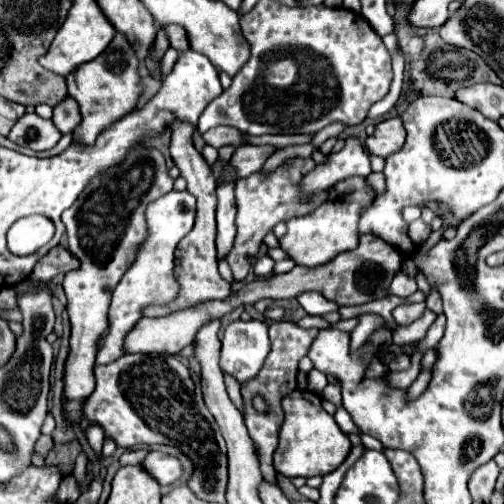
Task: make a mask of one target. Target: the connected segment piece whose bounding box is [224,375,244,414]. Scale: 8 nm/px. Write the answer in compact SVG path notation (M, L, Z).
M224 375L224 382L230 399L232 400L236 408L238 408L238 410L243 414L244 406L239 383L235 378L229 375Z

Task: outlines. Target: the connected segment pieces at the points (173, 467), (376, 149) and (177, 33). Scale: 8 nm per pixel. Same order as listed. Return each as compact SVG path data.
M148 452L148 456L140 462L140 466L162 486L176 482L182 474L180 462L172 456L162 454L162 452Z
M390 118L376 124L374 134L366 138L366 148L370 154L386 158L392 152L396 152L404 144L404 140L406 140L406 130L402 126L402 120Z
M172 24L172 26L164 26L164 32L166 32L166 36L168 36L172 48L176 48L176 50L180 50L180 52L186 52L186 50L190 48L190 46L188 46L186 32L184 32L182 26L176 26L176 24Z

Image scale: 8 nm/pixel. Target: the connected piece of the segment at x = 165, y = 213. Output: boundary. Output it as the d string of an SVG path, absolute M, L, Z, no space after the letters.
M172 190L164 194L162 198L148 204L146 210L146 222L148 222L148 238L142 244L136 262L130 266L130 270L122 276L120 284L114 290L112 304L110 304L110 334L104 342L104 348L98 352L96 364L108 364L120 358L122 352L122 340L132 330L138 318L142 318L142 308L148 304L166 304L178 296L178 284L174 280L174 250L178 242L192 230L196 214L196 198L190 196L188 190L178 192Z

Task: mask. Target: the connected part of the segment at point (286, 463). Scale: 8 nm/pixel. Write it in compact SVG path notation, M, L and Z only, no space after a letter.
M294 390L288 396L284 396L282 410L284 410L284 420L280 424L278 432L278 448L274 452L274 468L276 472L296 478L296 476L324 476L332 470L336 470L344 458L348 456L352 444L348 436L338 428L334 418L324 412L320 404L320 396L314 394L314 400L310 400L310 390Z

